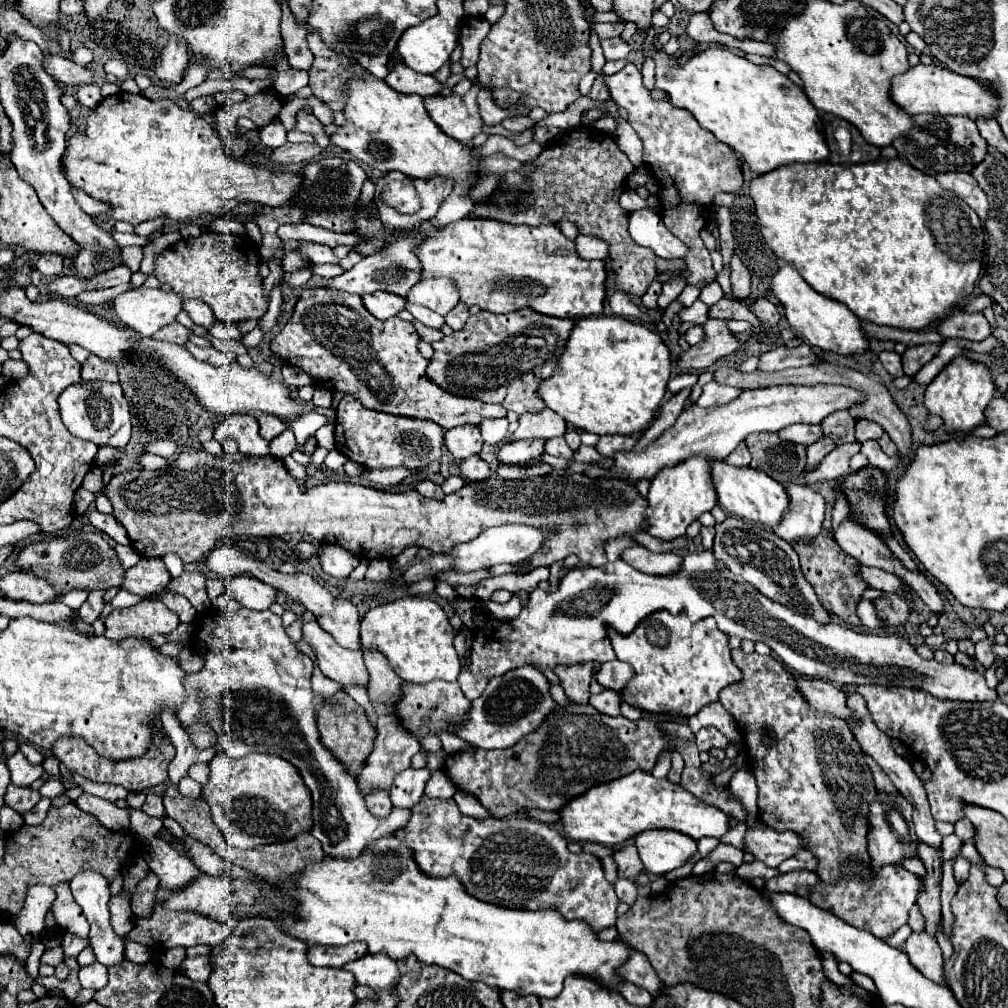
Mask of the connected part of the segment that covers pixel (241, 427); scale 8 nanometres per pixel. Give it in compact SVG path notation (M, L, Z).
M230 415L214 427L214 437L224 441L226 437L234 437L240 445L240 453L246 457L268 457L268 441L258 433L258 421L248 415Z

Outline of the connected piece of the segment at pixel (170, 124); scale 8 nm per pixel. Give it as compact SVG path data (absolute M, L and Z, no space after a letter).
M116 93L116 95L112 95L112 97L106 97L106 99L88 115L88 123L86 123L84 133L76 131L76 133L68 139L68 143L66 143L62 167L64 167L64 173L66 173L66 179L68 179L70 187L82 189L82 191L86 191L92 199L98 199L98 201L110 205L112 211L96 215L96 217L94 217L96 223L106 223L106 221L114 219L114 221L128 221L130 225L138 225L138 223L142 223L142 221L156 219L156 217L166 217L166 219L172 219L172 221L184 221L184 219L198 217L198 215L202 215L202 213L210 213L210 215L214 215L214 217L220 217L220 215L226 215L228 211L232 211L238 203L246 203L246 201L256 201L256 203L262 203L262 205L268 207L268 209L274 209L274 207L288 205L290 199L294 197L294 193L300 189L300 175L298 175L298 173L274 173L274 171L268 171L268 169L252 167L252 165L248 165L244 159L232 159L230 153L228 153L228 149L226 149L226 145L222 143L220 135L214 131L214 127L210 127L210 123L206 123L202 117L194 115L192 111L182 109L176 101L172 101L172 99L150 101L150 99L146 99L144 95L130 95L130 93Z

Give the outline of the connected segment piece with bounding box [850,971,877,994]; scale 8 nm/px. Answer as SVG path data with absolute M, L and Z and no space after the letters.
M853 971L850 975L850 978L856 985L866 989L867 991L870 991L871 993L877 994L874 982L867 975Z

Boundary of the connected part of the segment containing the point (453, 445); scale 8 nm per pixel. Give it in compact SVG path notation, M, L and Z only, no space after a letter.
M464 425L464 427L448 429L444 435L444 443L456 459L468 459L472 455L478 455L482 445L484 445L476 425Z

